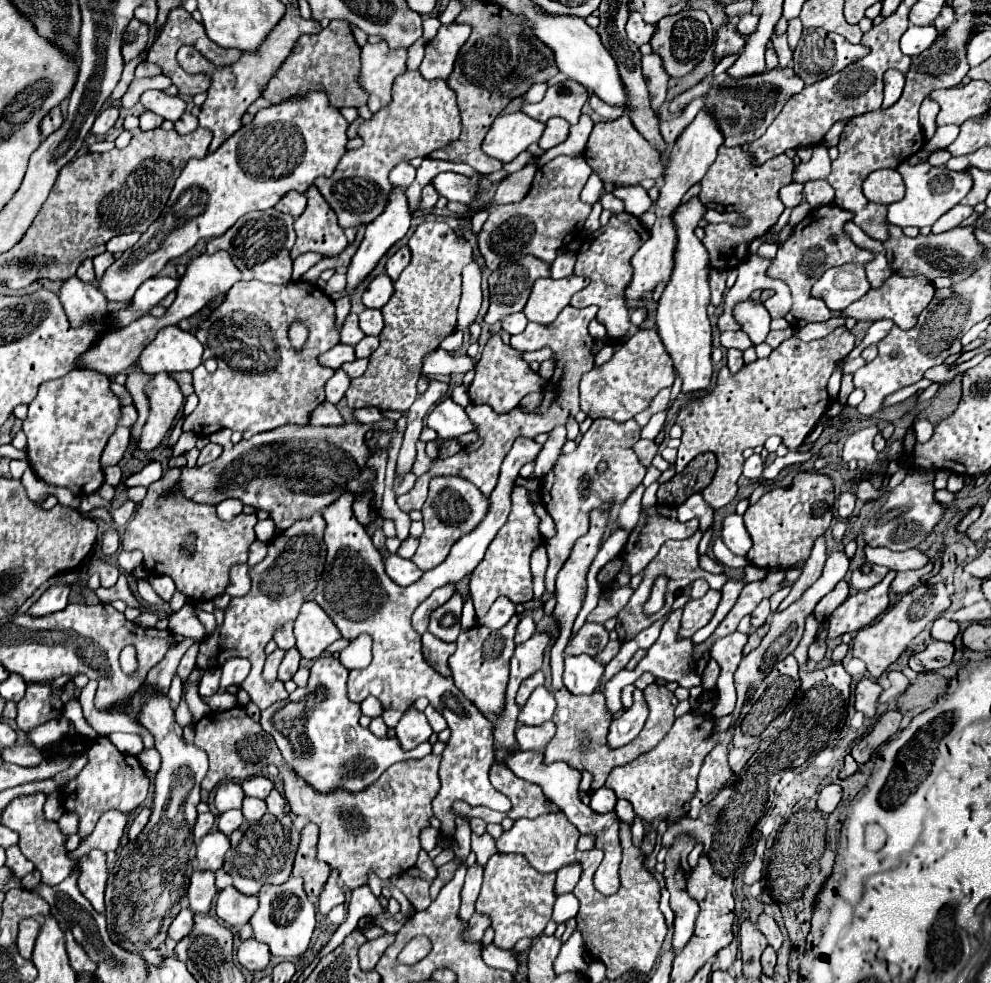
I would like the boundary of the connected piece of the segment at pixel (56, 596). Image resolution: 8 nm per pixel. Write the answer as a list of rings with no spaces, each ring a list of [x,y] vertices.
[[[58,583],[58,585],[48,587],[48,589],[40,595],[40,599],[28,609],[28,613],[42,617],[42,615],[50,615],[50,613],[62,611],[62,609],[68,605],[70,591],[72,591],[72,585],[70,585],[70,583]]]

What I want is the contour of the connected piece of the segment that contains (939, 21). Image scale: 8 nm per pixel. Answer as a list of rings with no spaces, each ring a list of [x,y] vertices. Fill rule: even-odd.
[[[945,5],[940,15],[934,21],[934,25],[939,34],[943,35],[950,25],[955,21],[955,15],[951,6]]]

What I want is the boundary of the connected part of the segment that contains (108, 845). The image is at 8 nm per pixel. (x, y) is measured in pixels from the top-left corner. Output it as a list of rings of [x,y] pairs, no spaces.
[[[106,811],[100,817],[94,833],[76,851],[70,853],[70,859],[78,861],[78,859],[82,859],[82,855],[88,855],[92,849],[100,849],[104,853],[116,851],[120,837],[124,833],[126,821],[128,821],[128,815],[124,815],[120,811]]]

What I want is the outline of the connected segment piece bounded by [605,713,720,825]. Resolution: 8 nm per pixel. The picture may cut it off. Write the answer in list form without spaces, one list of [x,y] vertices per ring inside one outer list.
[[[686,713],[676,719],[674,727],[654,749],[640,755],[632,763],[616,767],[605,786],[610,787],[617,798],[628,799],[642,821],[652,823],[656,819],[664,819],[668,825],[672,825],[688,815],[684,805],[694,797],[696,777],[702,761],[718,741],[720,733],[716,731],[716,719],[710,713]]]

